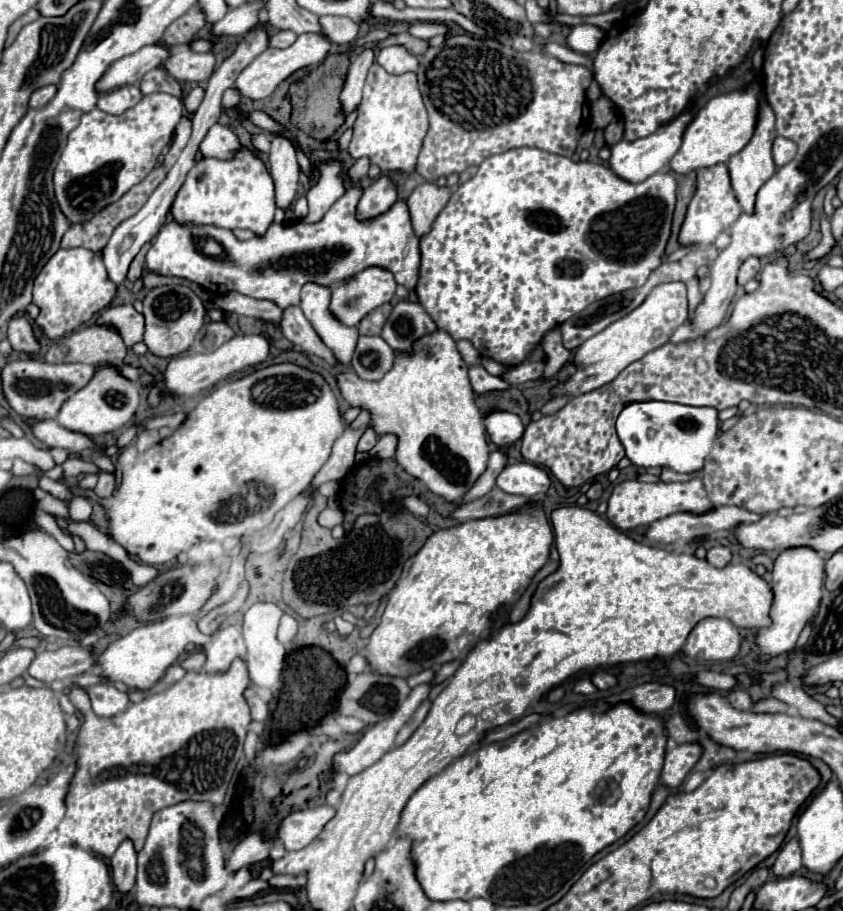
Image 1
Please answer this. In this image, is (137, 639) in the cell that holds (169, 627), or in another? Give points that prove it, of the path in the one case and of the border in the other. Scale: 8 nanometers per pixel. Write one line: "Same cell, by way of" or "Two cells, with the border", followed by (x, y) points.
Same cell, by way of (151, 630)

